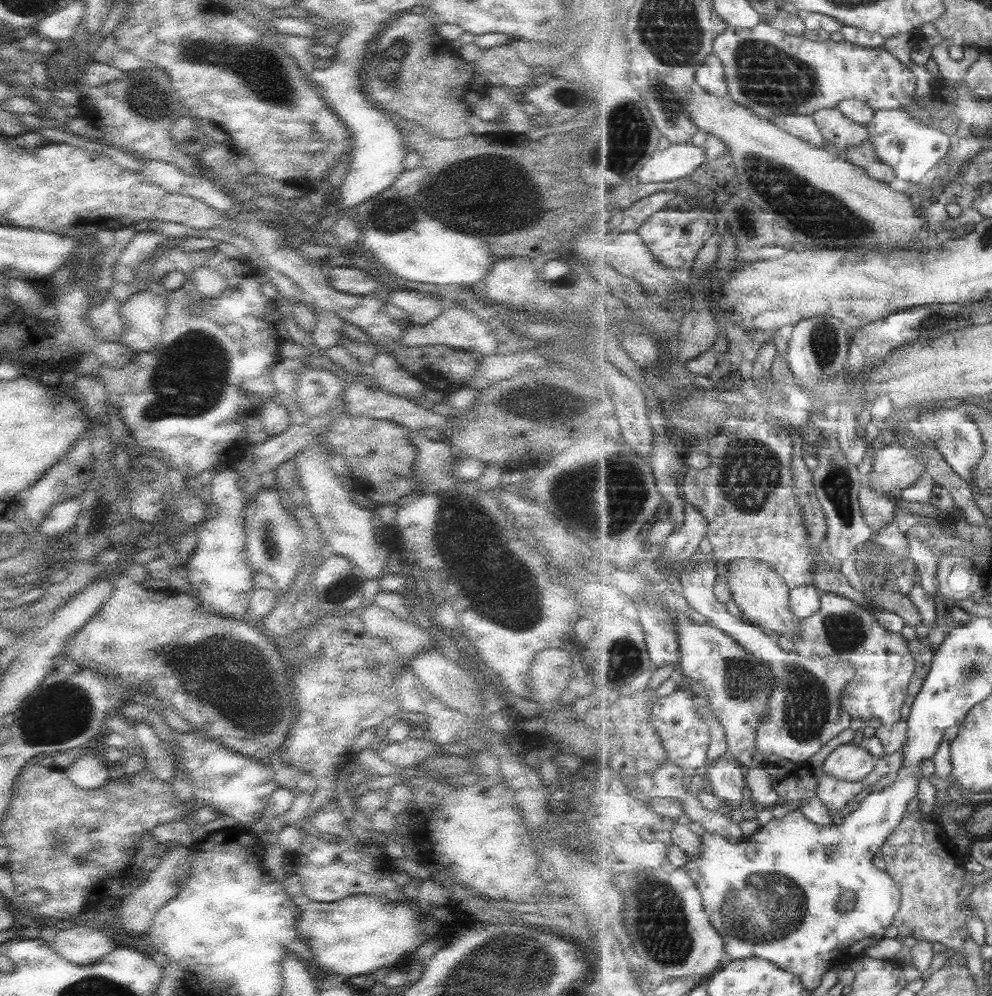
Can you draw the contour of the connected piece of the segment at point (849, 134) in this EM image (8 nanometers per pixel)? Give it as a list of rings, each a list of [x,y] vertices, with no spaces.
[[[838,108],[818,110],[812,117],[819,125],[823,136],[839,150],[859,146],[869,138],[869,129],[855,119],[849,118]]]

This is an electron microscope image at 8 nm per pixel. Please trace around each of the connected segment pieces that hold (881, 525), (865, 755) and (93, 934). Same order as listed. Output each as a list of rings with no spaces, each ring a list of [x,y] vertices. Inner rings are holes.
[[[863,486],[860,490],[860,502],[868,525],[875,532],[887,528],[895,520],[895,500],[887,494],[879,494]]]
[[[844,744],[828,756],[822,770],[825,774],[843,781],[863,782],[877,766],[877,757],[865,750],[865,747]]]
[[[81,924],[58,930],[50,944],[63,958],[76,965],[94,963],[116,947],[113,939],[103,931]]]

